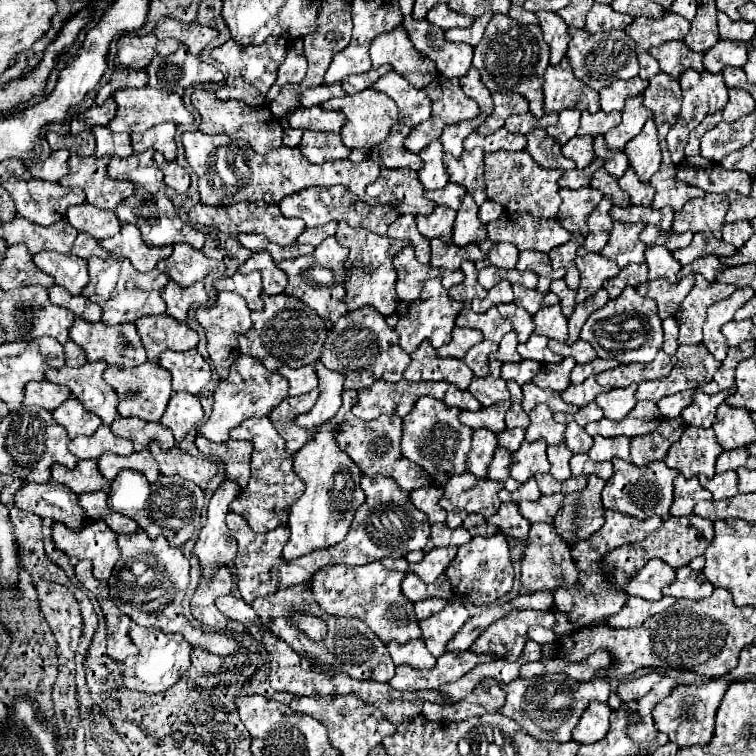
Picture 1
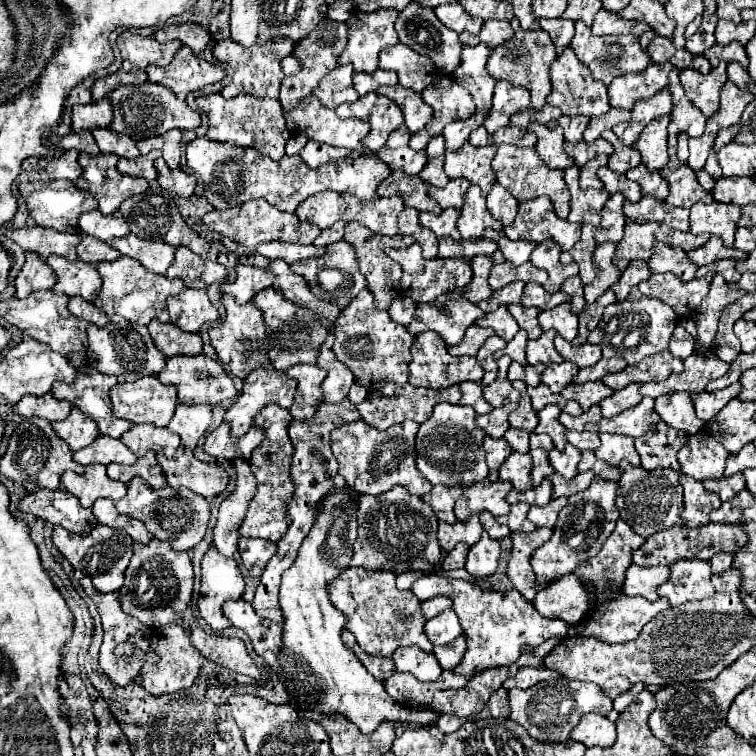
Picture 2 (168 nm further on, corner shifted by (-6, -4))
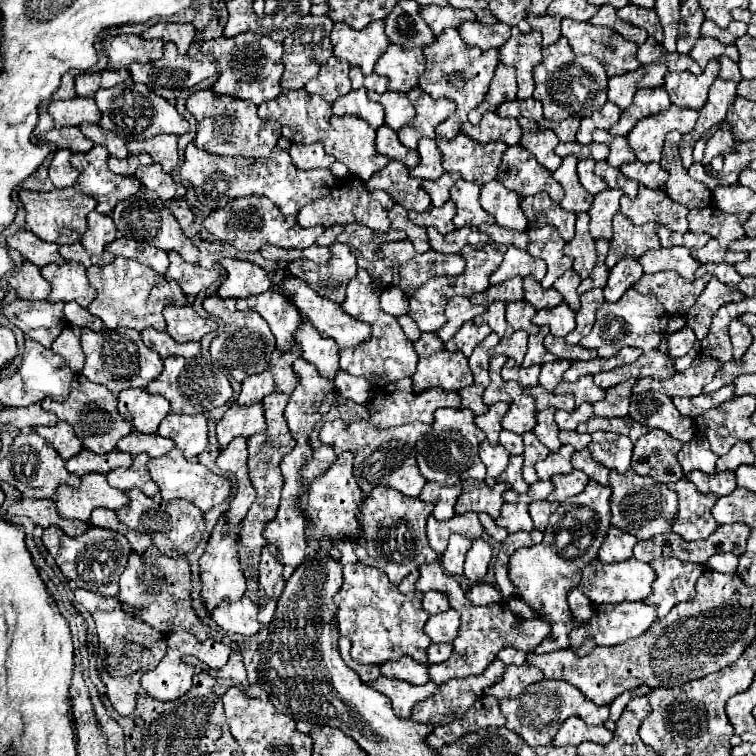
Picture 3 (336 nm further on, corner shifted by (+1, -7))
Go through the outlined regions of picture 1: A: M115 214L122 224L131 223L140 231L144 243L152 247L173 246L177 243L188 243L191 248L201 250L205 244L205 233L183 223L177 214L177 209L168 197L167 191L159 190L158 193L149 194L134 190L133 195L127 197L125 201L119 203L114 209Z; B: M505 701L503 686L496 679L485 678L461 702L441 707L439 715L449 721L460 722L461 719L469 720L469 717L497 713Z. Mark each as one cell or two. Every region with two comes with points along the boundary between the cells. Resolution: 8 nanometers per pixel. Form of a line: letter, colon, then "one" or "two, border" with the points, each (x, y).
A: one
B: one

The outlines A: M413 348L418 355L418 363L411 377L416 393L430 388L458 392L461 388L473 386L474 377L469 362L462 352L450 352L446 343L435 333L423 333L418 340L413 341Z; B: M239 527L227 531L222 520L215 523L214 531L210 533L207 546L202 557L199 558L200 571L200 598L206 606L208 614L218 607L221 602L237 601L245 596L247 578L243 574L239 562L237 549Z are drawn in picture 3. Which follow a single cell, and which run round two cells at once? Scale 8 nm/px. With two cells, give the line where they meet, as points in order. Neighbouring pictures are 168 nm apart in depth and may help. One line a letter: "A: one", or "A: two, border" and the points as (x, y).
A: one
B: one

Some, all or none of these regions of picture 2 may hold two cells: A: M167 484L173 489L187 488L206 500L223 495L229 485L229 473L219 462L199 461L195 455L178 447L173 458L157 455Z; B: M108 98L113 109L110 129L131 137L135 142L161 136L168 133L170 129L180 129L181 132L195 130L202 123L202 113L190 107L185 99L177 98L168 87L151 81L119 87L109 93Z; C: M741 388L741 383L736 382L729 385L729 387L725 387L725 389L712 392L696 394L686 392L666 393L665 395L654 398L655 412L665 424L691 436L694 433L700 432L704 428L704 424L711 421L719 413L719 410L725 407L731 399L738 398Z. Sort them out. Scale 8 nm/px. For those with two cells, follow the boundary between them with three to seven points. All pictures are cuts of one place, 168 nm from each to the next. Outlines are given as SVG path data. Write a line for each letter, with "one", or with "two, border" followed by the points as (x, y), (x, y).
A: one
B: one
C: two, border (691, 394), (690, 398), (695, 414), (704, 423)

